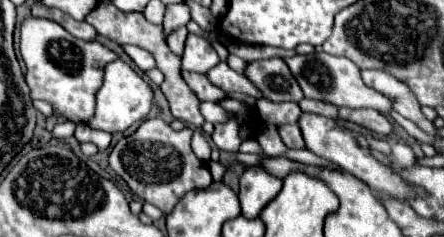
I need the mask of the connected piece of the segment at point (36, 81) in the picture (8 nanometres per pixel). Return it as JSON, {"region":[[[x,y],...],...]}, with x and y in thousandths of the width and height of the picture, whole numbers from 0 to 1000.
{"region":[[[61,72],[47,114],[47,232],[61,274],[61,359],[70,376],[70,418],[97,418],[115,435],[128,494],[164,519],[200,519],[214,485],[214,392],[232,359],[232,291],[241,266],[264,257],[264,224],[241,207],[236,190],[218,173],[182,173],[169,165],[160,139],[151,139],[133,97],[110,80],[83,80]]]}

